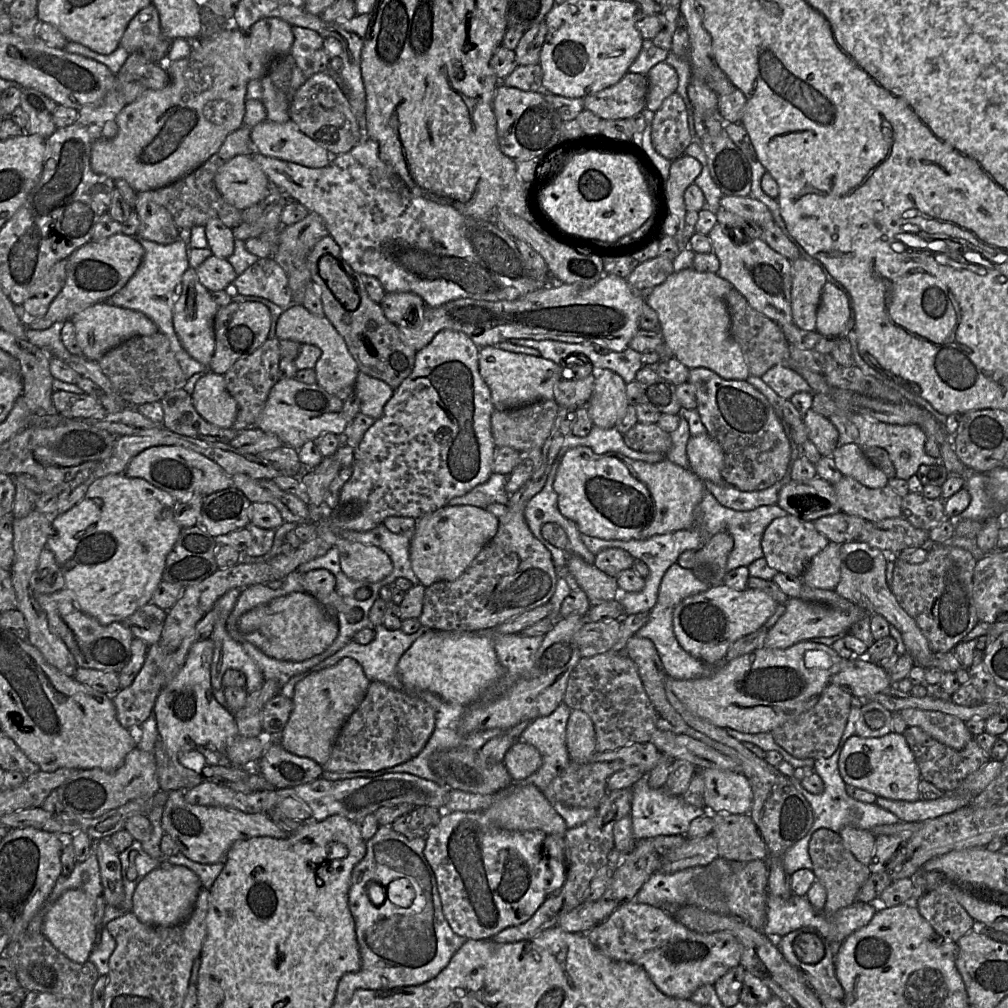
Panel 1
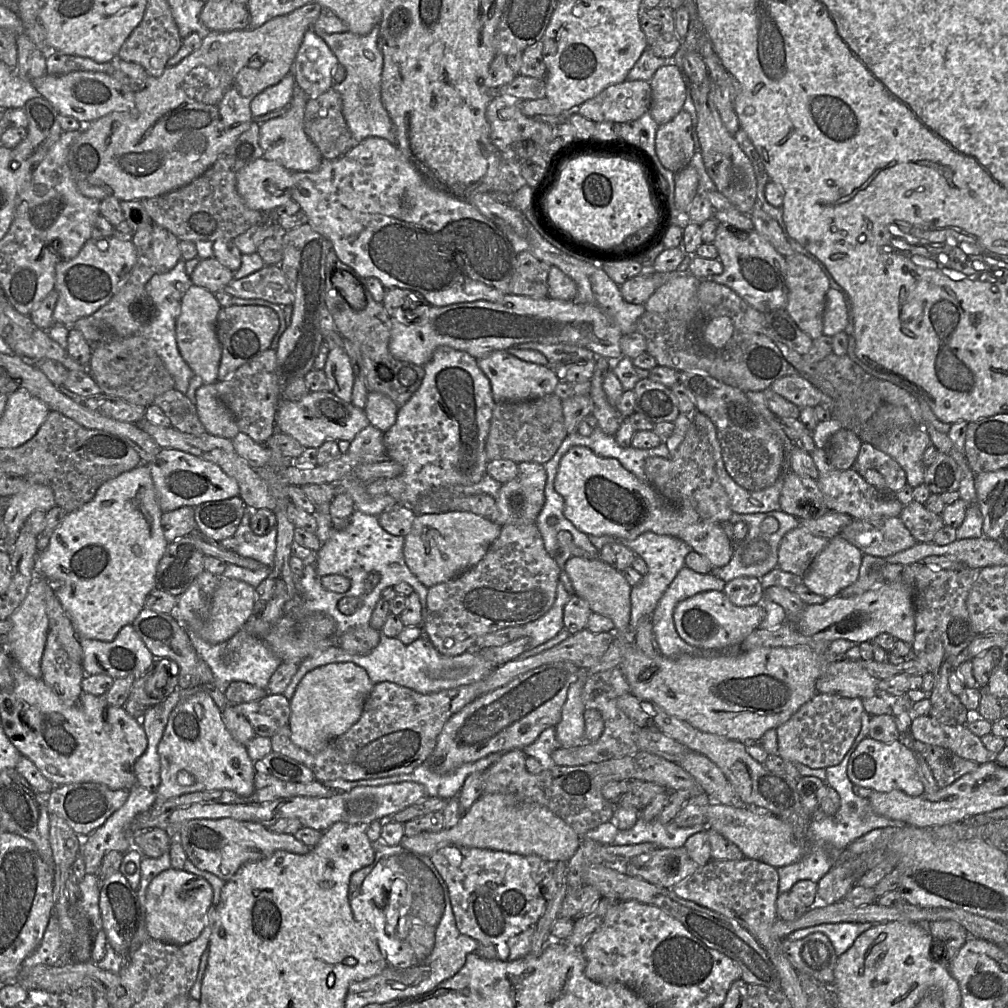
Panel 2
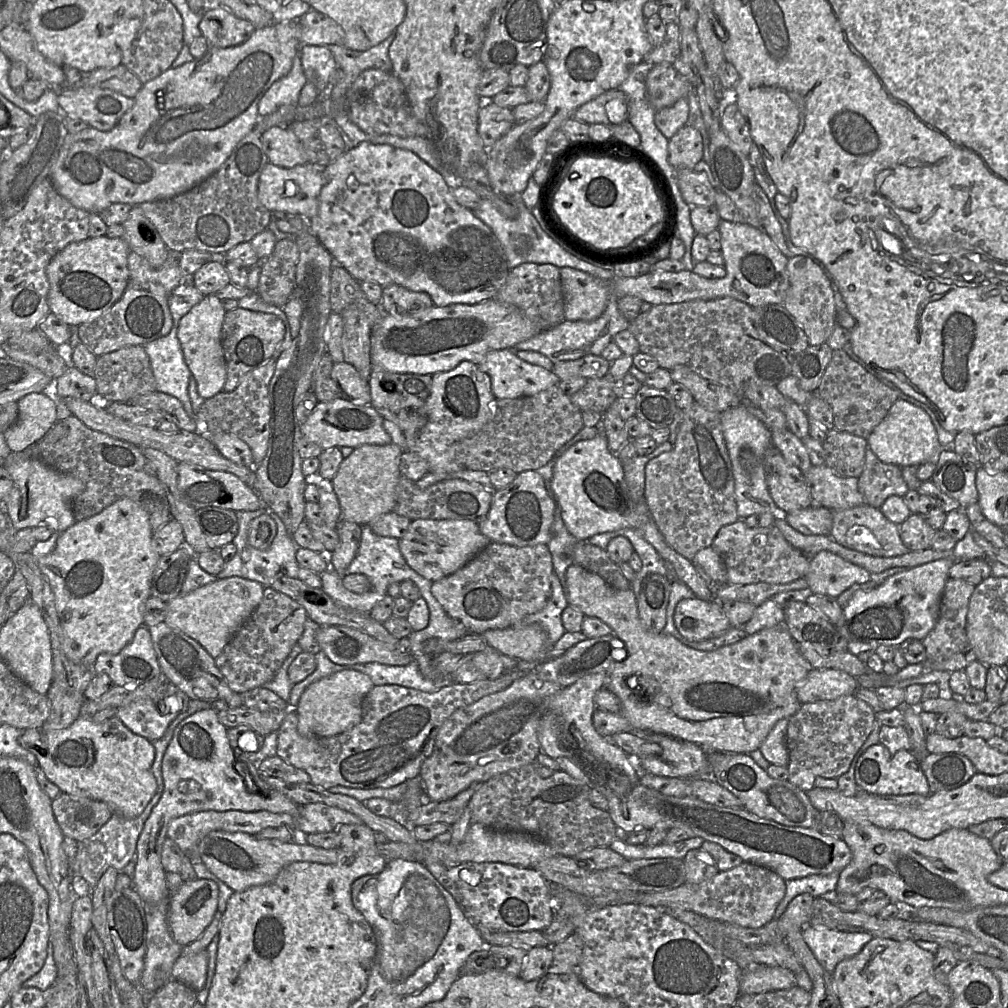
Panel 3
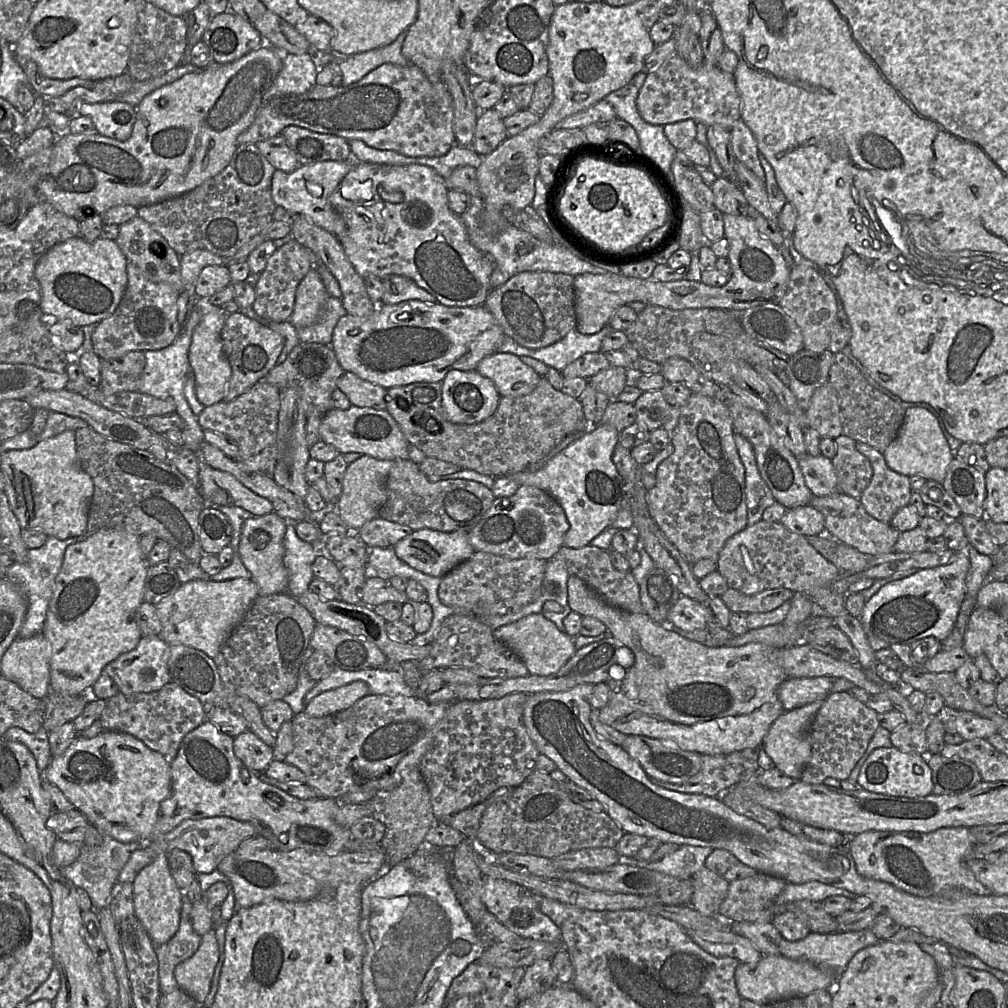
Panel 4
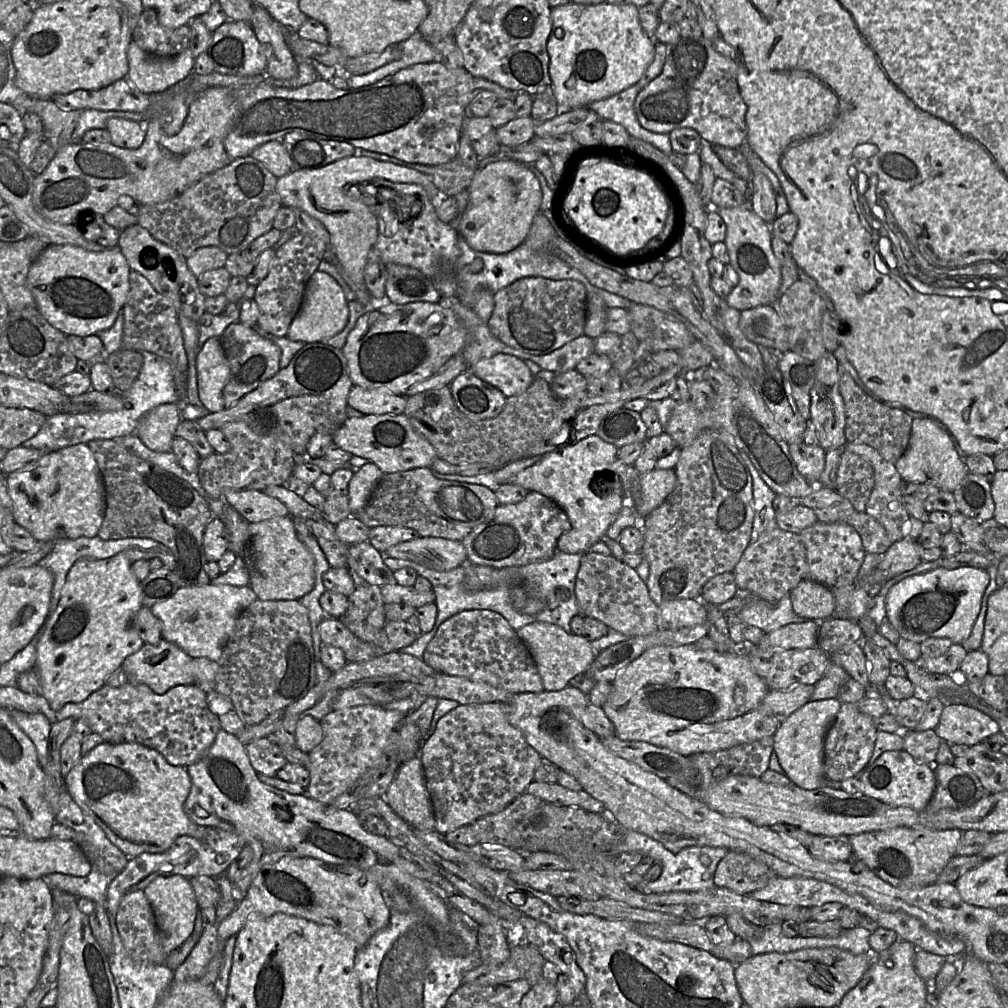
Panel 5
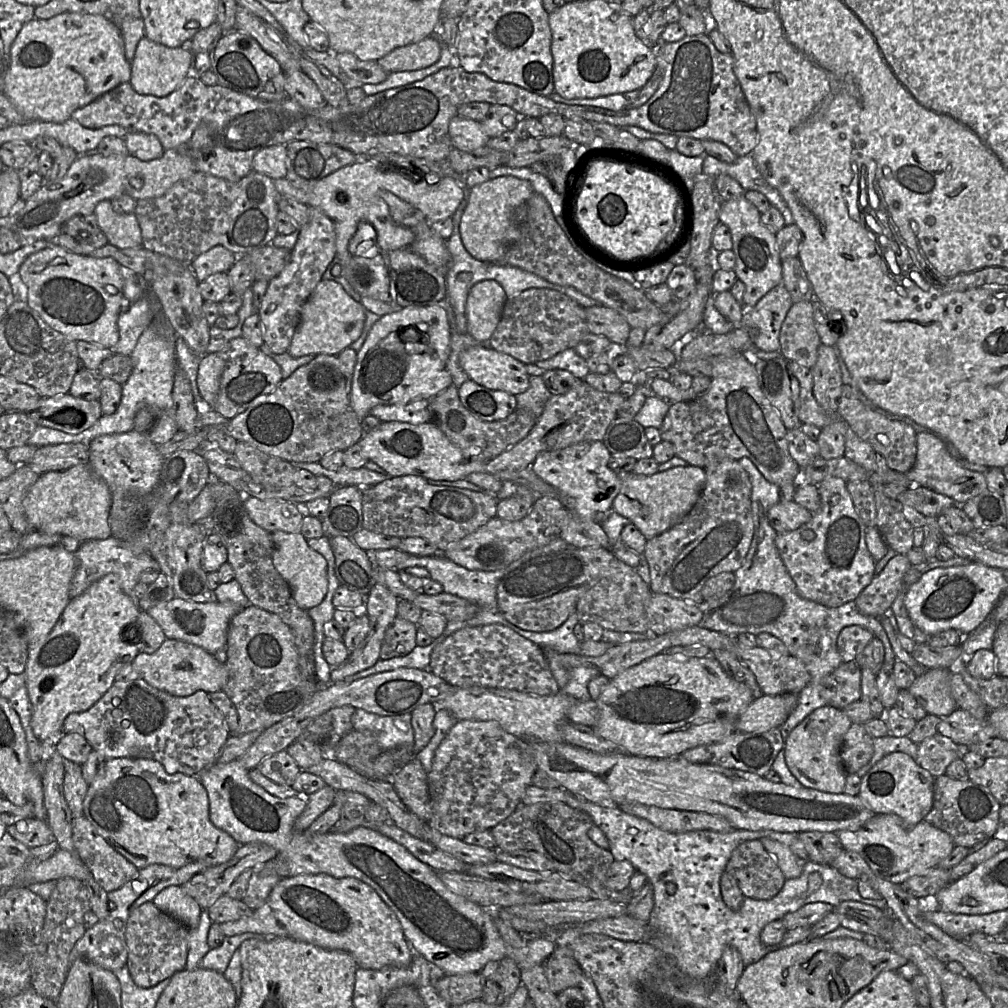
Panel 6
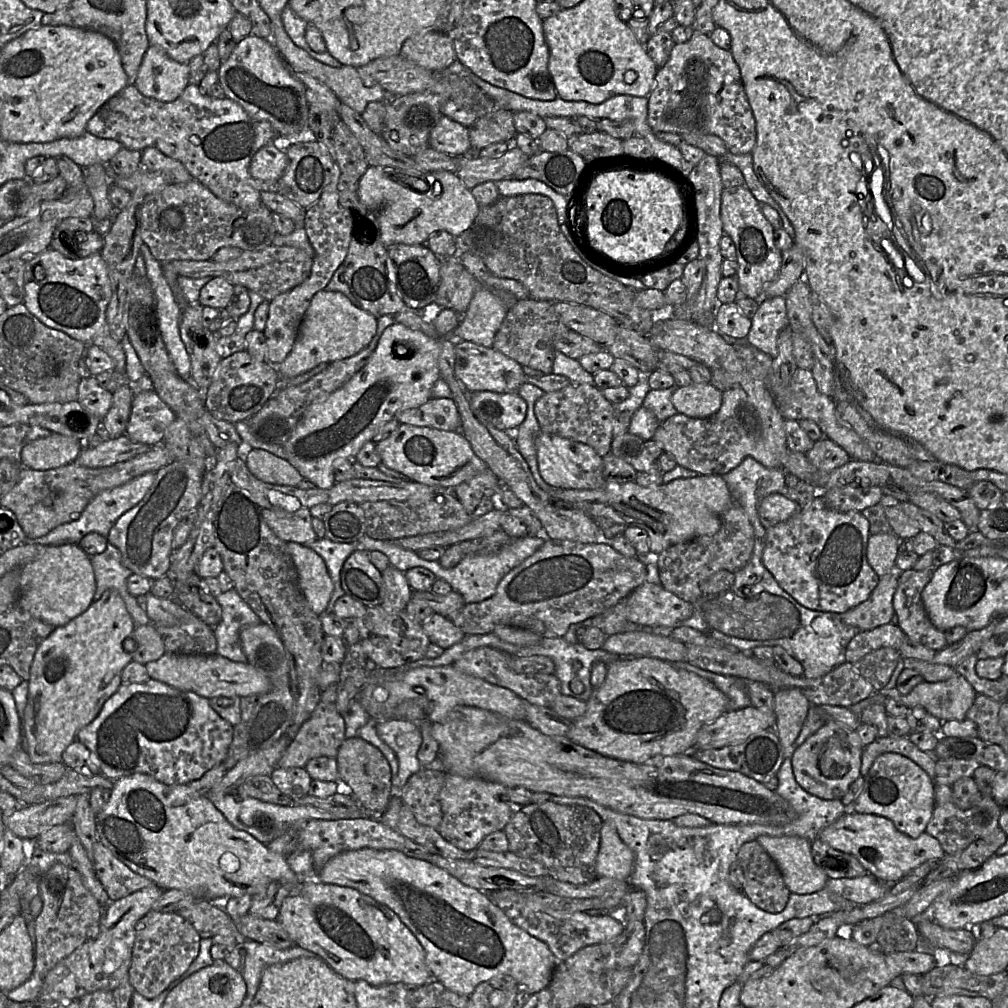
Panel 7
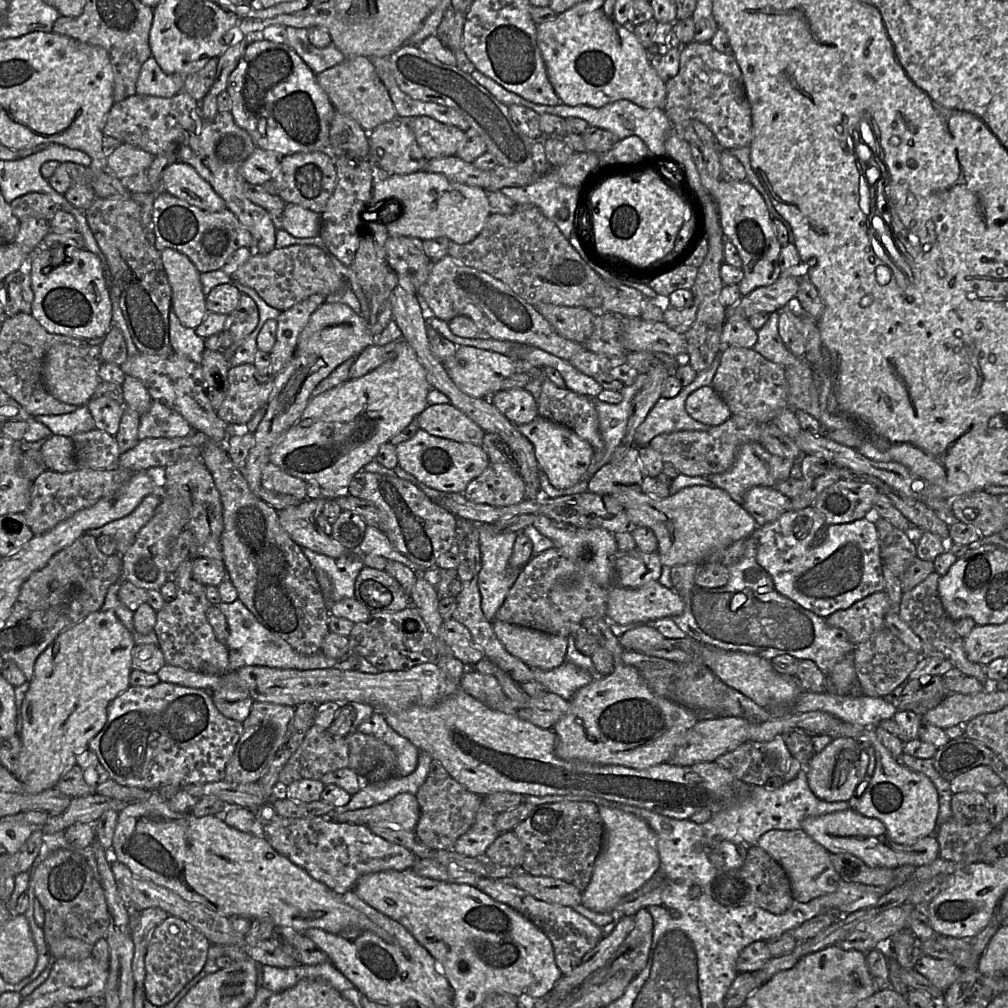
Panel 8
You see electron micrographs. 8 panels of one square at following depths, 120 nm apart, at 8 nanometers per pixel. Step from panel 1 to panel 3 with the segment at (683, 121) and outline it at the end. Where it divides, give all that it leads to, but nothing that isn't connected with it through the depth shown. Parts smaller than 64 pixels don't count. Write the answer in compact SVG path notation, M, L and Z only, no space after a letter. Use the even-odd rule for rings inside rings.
M685 125L668 141L668 160L675 169L691 169L703 158L702 136Z

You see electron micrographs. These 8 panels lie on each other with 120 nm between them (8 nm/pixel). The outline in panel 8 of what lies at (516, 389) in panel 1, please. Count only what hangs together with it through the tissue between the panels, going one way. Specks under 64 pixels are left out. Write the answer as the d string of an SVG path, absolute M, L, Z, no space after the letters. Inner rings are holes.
M457 346L456 353L443 363L449 377L457 387L475 398L489 398L500 391L500 385L516 372L515 361L501 353L472 346Z

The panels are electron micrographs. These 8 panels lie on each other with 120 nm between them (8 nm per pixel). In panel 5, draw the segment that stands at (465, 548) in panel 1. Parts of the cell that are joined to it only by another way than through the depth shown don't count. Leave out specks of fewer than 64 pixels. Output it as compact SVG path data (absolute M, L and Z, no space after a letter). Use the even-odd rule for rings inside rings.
M423 536L391 546L382 556L413 561L437 571L450 571L468 561L461 541Z

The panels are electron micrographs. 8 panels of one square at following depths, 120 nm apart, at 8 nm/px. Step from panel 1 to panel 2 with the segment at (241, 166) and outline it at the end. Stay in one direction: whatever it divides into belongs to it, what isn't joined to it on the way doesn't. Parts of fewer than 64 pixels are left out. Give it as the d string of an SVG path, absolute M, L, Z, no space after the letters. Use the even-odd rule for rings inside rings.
M264 157L243 167L236 176L236 188L252 210L273 211L291 198L292 171Z

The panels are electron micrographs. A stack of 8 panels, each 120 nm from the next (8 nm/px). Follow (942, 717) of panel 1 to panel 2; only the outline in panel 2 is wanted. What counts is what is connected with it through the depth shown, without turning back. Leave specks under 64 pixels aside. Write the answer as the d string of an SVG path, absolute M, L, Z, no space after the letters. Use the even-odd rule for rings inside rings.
M930 715L913 717L910 726L911 738L926 744L950 749L960 757L977 763L995 762L996 754L987 750L981 739L966 725L949 726Z

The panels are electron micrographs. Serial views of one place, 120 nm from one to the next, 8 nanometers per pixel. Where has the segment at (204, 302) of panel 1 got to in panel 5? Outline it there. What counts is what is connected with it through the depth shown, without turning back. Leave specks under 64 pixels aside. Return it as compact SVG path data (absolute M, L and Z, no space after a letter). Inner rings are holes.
M209 338L196 356L199 399L209 413L222 411L223 390L230 377L230 367L219 338Z

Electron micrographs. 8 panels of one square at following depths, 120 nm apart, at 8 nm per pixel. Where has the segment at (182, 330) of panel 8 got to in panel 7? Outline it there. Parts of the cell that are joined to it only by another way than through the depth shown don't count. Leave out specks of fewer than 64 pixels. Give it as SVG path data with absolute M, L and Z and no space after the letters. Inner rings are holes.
M145 243L141 245L140 254L145 261L146 277L153 289L155 315L168 355L177 374L182 379L190 380L191 360L179 331L180 305L176 302L173 291L163 275L161 262L151 254Z

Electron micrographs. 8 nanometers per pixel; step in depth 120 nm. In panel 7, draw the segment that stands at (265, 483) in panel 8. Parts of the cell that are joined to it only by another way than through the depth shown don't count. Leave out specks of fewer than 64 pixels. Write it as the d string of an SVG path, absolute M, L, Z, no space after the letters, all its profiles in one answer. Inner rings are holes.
M247 447L243 456L250 472L263 482L298 487L304 479L286 459L266 450Z

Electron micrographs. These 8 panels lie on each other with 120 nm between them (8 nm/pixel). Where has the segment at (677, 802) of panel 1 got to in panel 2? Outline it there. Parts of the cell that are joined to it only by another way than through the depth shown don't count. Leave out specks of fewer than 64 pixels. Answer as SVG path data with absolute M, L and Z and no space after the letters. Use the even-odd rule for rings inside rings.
M641 816L635 825L625 831L618 830L614 845L631 845L644 842L655 844L658 848L680 848L687 839L705 828L705 825L696 825L689 828L679 827L674 821L661 823L658 819L645 821Z

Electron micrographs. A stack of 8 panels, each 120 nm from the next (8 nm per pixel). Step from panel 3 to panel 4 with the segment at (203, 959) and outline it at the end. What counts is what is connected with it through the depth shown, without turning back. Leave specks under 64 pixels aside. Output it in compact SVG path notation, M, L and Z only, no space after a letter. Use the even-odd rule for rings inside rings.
M215 928L202 936L198 950L187 960L179 963L174 977L179 988L187 992L197 1003L206 999L219 959L219 948Z

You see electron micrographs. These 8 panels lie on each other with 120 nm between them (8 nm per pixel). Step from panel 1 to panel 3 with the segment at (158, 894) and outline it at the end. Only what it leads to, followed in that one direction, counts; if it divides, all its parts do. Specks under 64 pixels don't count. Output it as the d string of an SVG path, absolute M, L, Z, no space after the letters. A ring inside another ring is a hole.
M197 878L183 882L166 900L167 923L173 939L181 946L197 940L217 911L218 885Z

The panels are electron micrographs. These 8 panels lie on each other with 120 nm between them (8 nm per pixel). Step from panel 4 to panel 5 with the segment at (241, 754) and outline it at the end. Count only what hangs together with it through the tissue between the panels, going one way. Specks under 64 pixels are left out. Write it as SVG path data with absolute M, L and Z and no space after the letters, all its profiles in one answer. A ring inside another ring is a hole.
M269 738L251 741L245 745L245 750L253 769L265 776L276 777L277 772L288 763L280 747Z

